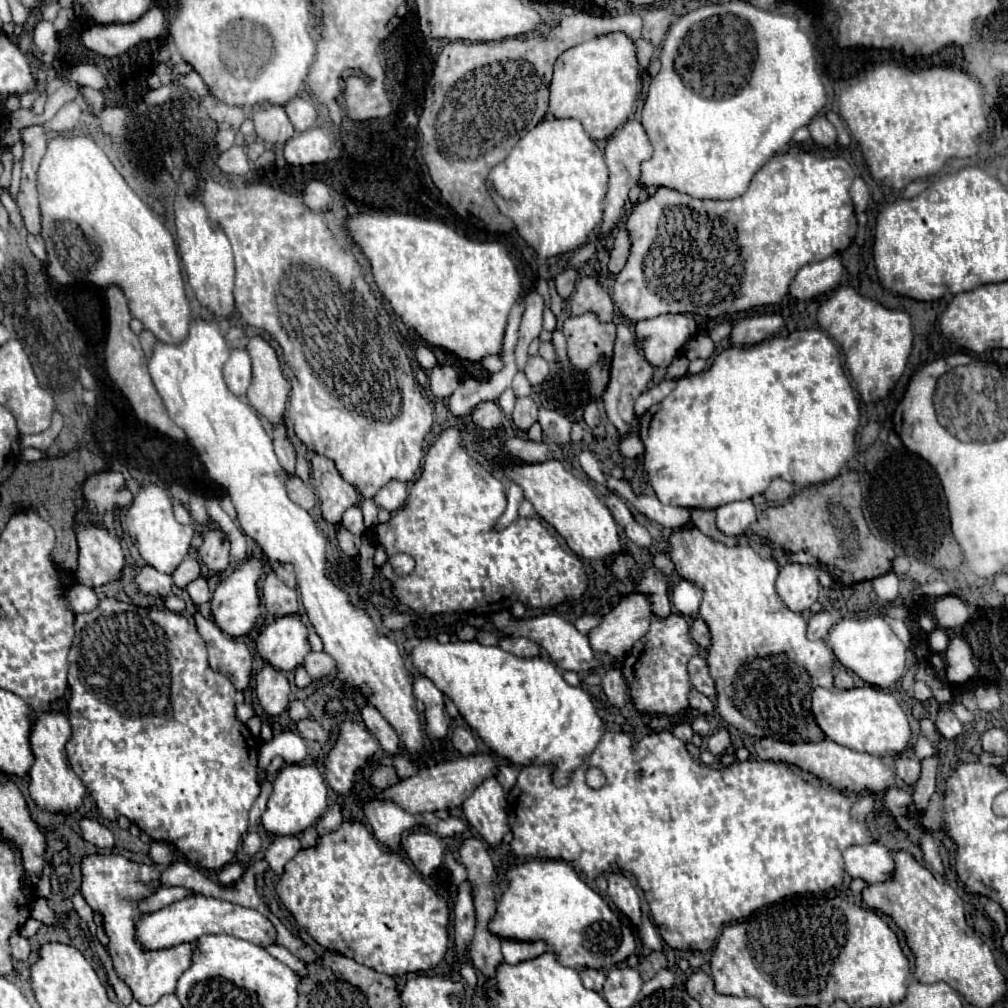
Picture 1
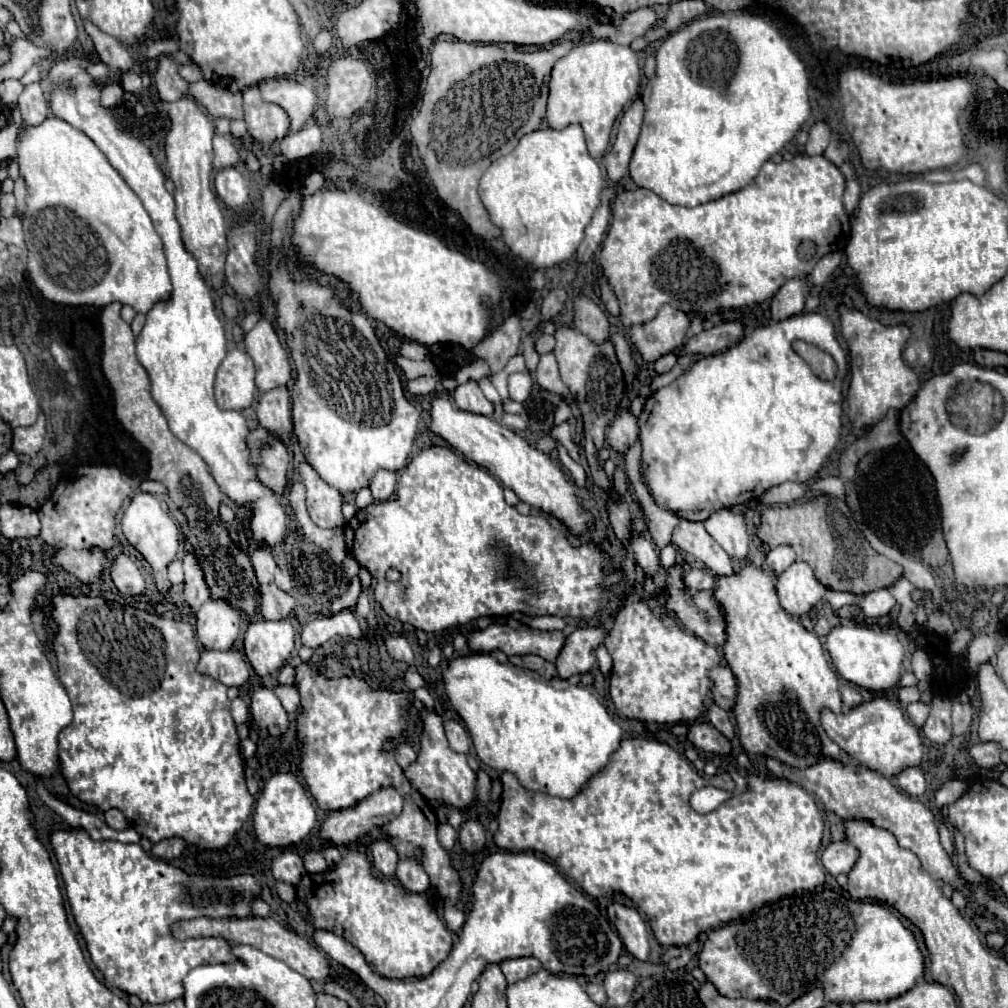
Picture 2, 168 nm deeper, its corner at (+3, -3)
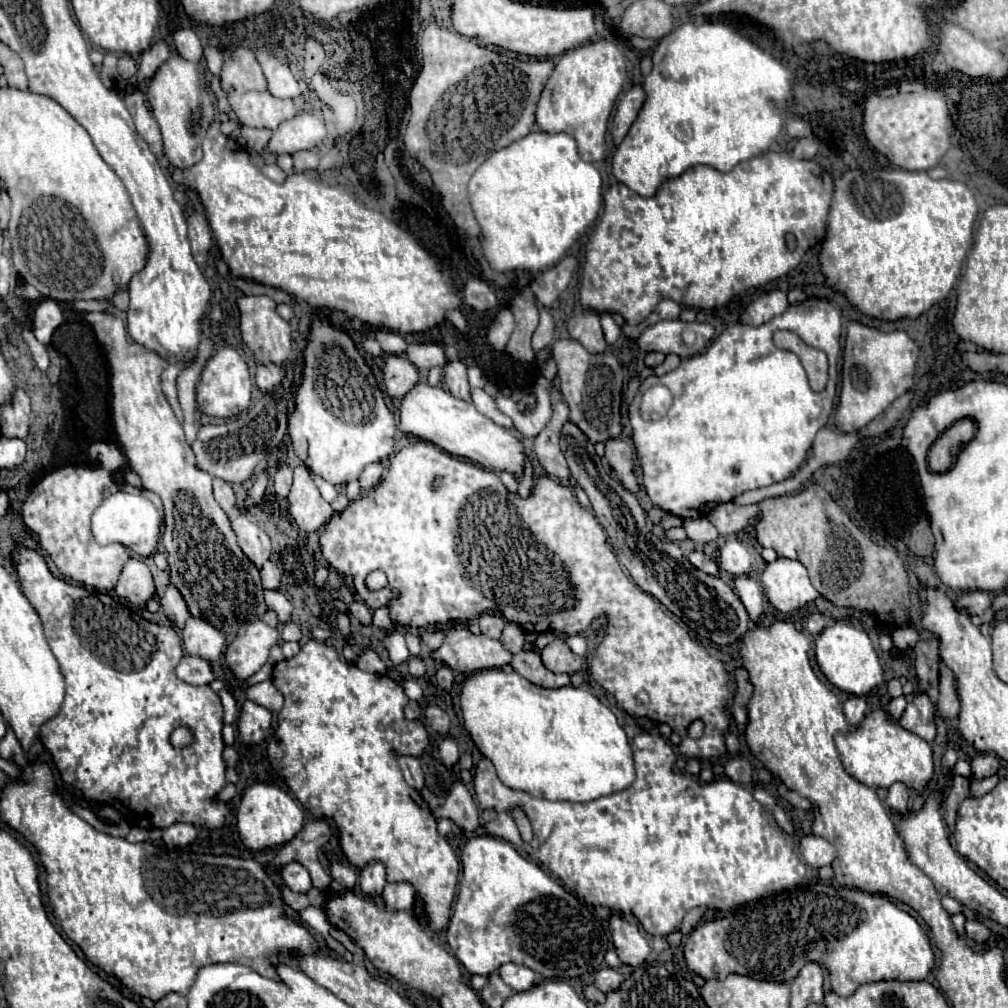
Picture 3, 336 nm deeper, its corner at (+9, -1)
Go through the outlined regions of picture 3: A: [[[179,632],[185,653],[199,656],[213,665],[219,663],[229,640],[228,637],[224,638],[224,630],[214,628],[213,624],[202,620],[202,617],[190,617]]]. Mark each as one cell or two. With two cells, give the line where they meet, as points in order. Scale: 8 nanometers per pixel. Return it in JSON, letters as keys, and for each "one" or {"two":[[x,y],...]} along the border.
{"A":"one"}

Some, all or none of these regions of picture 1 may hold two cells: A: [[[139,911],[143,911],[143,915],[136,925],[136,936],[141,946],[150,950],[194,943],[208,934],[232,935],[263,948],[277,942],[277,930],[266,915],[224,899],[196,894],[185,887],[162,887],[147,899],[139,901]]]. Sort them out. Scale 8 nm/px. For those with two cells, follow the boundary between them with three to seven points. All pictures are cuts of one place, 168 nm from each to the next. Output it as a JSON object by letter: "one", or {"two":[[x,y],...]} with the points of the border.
{"A":{"two":[[194,893],[157,910],[143,914]]}}

